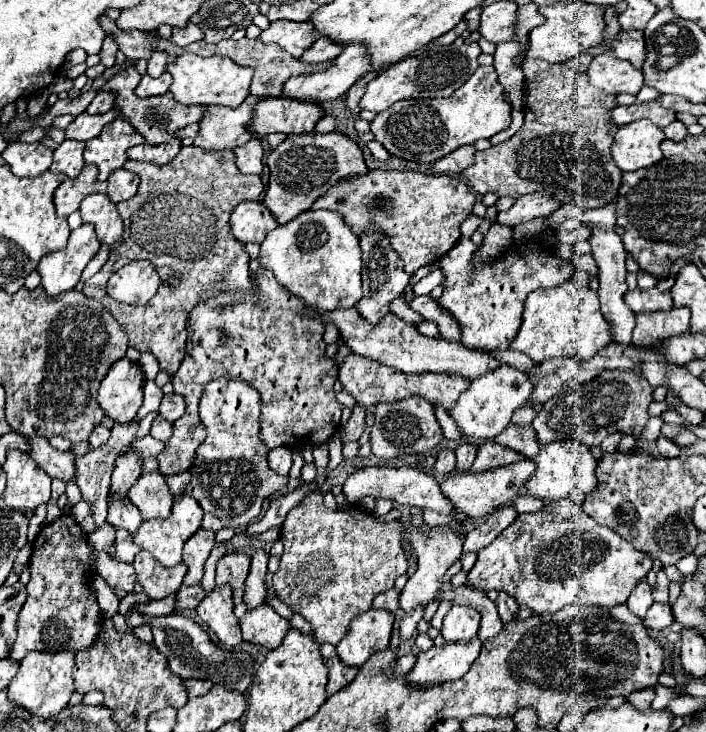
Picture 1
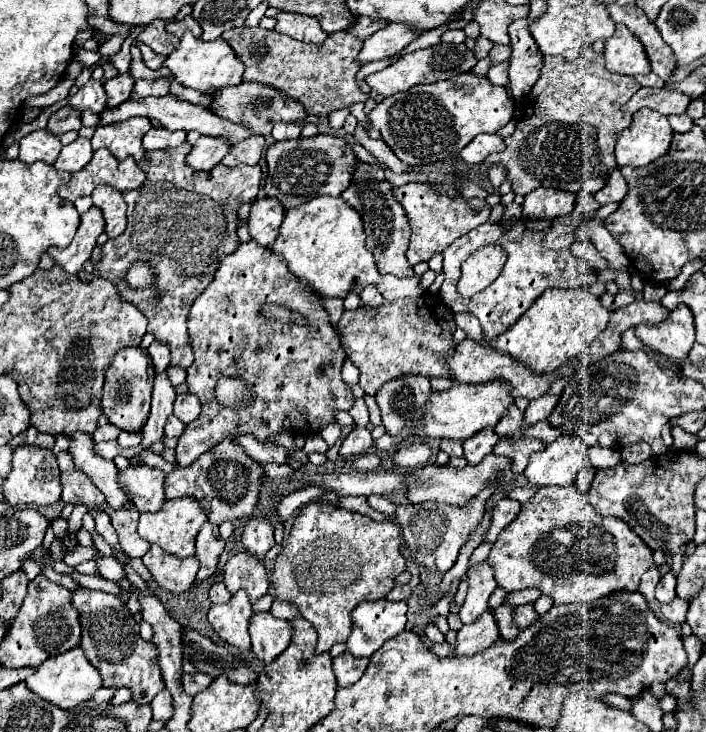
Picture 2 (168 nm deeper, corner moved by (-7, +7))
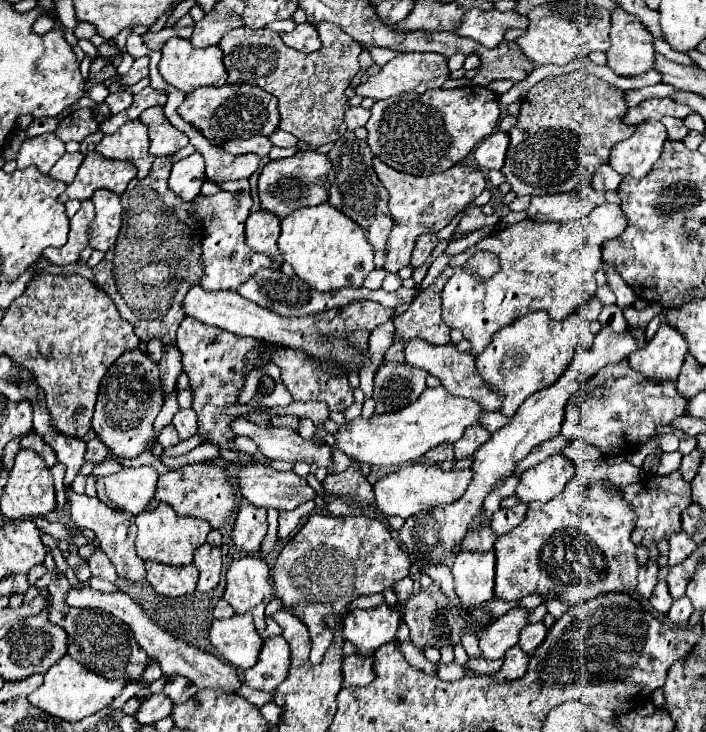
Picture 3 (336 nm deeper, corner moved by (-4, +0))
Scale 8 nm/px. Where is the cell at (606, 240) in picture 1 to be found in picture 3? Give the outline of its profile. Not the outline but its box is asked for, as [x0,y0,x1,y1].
[591,164,623,192]

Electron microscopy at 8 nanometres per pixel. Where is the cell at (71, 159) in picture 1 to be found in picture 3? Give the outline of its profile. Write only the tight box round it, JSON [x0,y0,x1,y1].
[49,152,83,184]

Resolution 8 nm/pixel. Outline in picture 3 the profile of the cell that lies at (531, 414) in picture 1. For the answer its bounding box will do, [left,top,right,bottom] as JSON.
[475,310,591,418]

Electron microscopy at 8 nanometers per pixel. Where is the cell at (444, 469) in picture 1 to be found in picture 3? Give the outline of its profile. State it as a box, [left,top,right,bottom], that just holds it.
[425,444,453,464]

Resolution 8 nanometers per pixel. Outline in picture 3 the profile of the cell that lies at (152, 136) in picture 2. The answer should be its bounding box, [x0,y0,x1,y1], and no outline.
[139,106,189,156]

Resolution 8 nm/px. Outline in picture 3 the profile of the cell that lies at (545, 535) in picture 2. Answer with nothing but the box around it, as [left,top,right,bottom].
[495,478,639,604]

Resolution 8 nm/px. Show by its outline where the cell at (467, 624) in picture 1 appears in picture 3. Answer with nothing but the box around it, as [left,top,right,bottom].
[453,552,495,608]

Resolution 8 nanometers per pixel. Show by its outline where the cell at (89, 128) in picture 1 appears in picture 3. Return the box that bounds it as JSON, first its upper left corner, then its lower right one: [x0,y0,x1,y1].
[221,136,273,156]

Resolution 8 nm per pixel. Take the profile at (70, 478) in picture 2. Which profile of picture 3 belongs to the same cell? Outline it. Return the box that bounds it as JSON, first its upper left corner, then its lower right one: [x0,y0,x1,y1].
[67,488,145,582]

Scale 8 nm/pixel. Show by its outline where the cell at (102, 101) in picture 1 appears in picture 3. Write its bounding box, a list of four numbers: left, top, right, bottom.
[105,92,133,114]

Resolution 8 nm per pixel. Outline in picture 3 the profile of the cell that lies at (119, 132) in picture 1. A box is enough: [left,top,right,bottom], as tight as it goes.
[97,120,155,178]

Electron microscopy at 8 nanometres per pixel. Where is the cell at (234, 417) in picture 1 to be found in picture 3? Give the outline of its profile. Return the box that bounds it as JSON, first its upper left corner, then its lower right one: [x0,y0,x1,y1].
[153,462,235,530]

